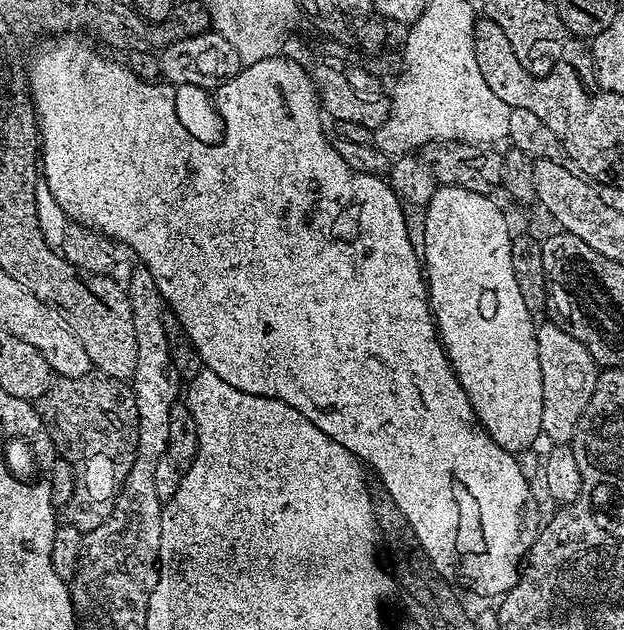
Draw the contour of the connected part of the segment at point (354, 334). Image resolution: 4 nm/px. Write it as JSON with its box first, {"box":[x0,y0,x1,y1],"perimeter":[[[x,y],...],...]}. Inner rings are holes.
{"box":[25,34,537,598],"perimeter":[[[59,34],[54,38],[40,39],[39,42],[39,49],[36,50],[35,57],[29,60],[25,68],[27,90],[31,94],[31,104],[35,108],[35,119],[39,123],[41,180],[44,185],[47,183],[47,188],[51,191],[52,198],[59,203],[60,210],[65,215],[71,216],[67,218],[70,218],[74,223],[83,224],[87,228],[94,228],[102,232],[104,236],[108,236],[109,239],[118,242],[122,247],[124,244],[125,247],[132,248],[135,251],[135,256],[139,259],[138,263],[142,267],[147,268],[149,274],[153,274],[153,278],[157,282],[157,290],[161,294],[164,305],[169,309],[170,315],[172,312],[179,319],[179,324],[183,327],[184,332],[182,332],[182,335],[186,337],[191,347],[197,350],[197,354],[203,360],[203,366],[206,371],[217,374],[217,378],[225,378],[225,382],[229,382],[229,386],[237,386],[237,390],[245,390],[245,394],[277,398],[281,402],[293,406],[293,410],[305,414],[305,418],[309,418],[309,422],[313,422],[313,426],[317,426],[317,430],[321,430],[329,438],[333,438],[333,442],[345,446],[345,450],[349,450],[349,454],[366,465],[368,469],[371,467],[375,471],[376,478],[380,480],[378,483],[381,485],[381,488],[387,491],[390,497],[393,498],[393,501],[397,504],[397,510],[401,510],[405,514],[405,518],[408,519],[409,524],[413,528],[413,534],[417,534],[418,549],[424,551],[427,555],[430,568],[436,577],[450,577],[449,574],[452,568],[461,579],[472,580],[475,583],[474,591],[484,598],[493,598],[490,596],[495,596],[494,598],[503,597],[519,581],[521,565],[525,560],[525,541],[537,528],[537,523],[535,524],[535,520],[537,521],[537,509],[531,497],[529,486],[525,482],[525,474],[521,474],[516,457],[512,453],[506,452],[501,446],[497,446],[497,442],[493,442],[493,438],[489,438],[489,434],[481,426],[481,422],[477,418],[477,414],[473,410],[473,406],[469,402],[469,398],[453,370],[451,360],[447,356],[447,349],[443,347],[443,341],[440,340],[435,326],[435,314],[431,310],[431,302],[427,295],[425,268],[421,263],[421,256],[417,251],[416,241],[415,244],[411,241],[411,232],[407,229],[407,216],[403,213],[403,208],[405,209],[404,201],[400,200],[399,195],[389,187],[388,181],[382,175],[359,173],[357,170],[353,170],[352,166],[347,166],[342,161],[341,155],[337,154],[332,141],[323,133],[324,117],[321,115],[319,94],[315,90],[312,73],[308,69],[306,72],[299,65],[302,63],[298,59],[288,58],[286,55],[265,58],[263,61],[253,63],[253,65],[240,67],[236,76],[229,78],[224,84],[220,84],[218,88],[214,89],[213,101],[223,123],[223,140],[217,145],[209,146],[203,145],[196,138],[191,137],[184,126],[181,126],[181,122],[177,120],[177,114],[174,113],[175,89],[172,85],[166,82],[150,84],[149,81],[142,80],[133,69],[126,68],[125,65],[118,64],[115,60],[106,60],[105,57],[99,56],[98,50],[100,51],[100,49],[90,39],[84,38],[79,34]],[[227,356],[243,356],[243,368],[227,368]]]}

